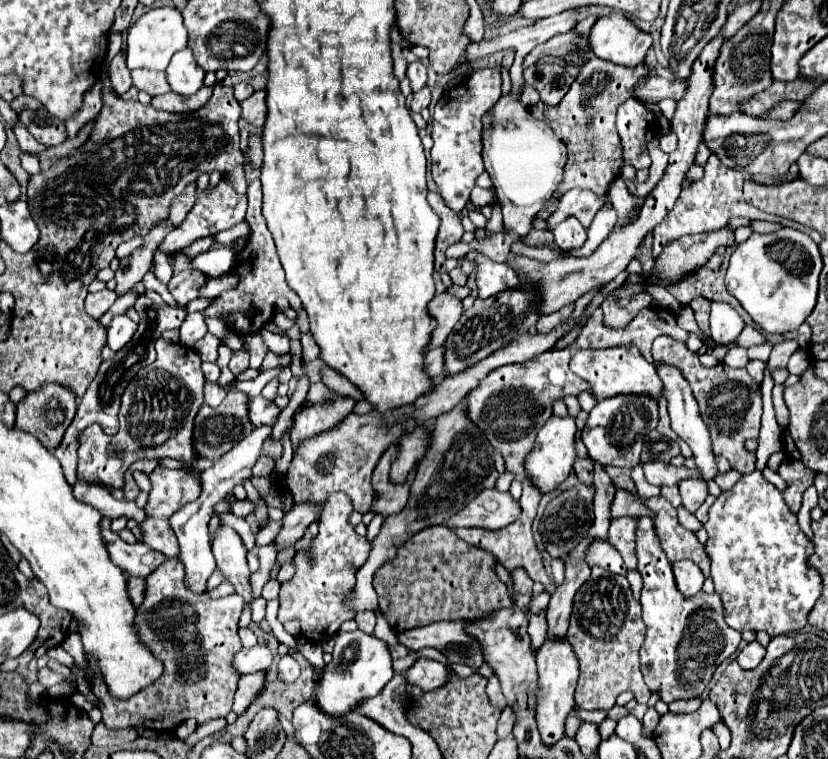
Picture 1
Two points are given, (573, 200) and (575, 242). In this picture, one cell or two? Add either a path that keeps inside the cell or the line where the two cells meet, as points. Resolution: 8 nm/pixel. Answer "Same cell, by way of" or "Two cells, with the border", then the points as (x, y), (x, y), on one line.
Two cells, with the border (552, 231), (557, 224), (561, 224), (568, 217), (577, 218), (585, 228), (588, 228)

